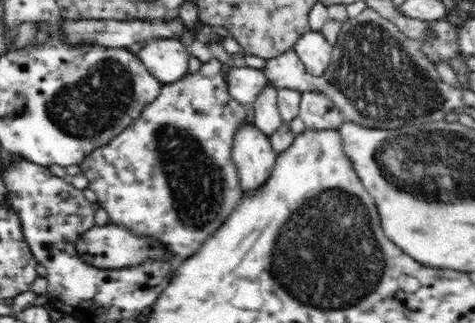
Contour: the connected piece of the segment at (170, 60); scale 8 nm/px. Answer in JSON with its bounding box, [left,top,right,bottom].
[137,38,190,84]

